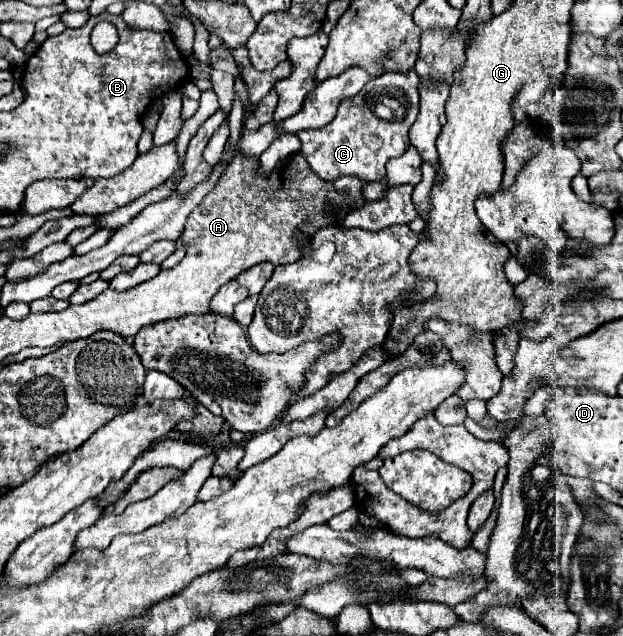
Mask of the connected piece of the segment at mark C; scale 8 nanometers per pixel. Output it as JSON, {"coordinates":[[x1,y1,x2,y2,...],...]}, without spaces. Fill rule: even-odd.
{"coordinates":[[410,70,408,74,398,74,398,72,386,72,382,76,372,78,356,96,340,102,336,118,326,124,324,128,318,130,300,130,296,136,302,142,302,154,312,166,312,170,322,178,322,180,336,180,340,176,358,176,364,180,382,180,386,176,386,162,394,156,402,156,406,148,410,146,408,140,408,128,418,116,418,86,420,80,416,78,416,72],[378,106,384,106,390,110,390,114,384,118,384,114,376,114]]}

